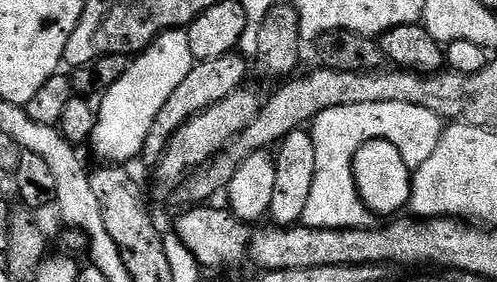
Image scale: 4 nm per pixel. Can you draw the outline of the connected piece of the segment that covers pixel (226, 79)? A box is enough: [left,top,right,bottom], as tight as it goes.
[141,51,247,167]

